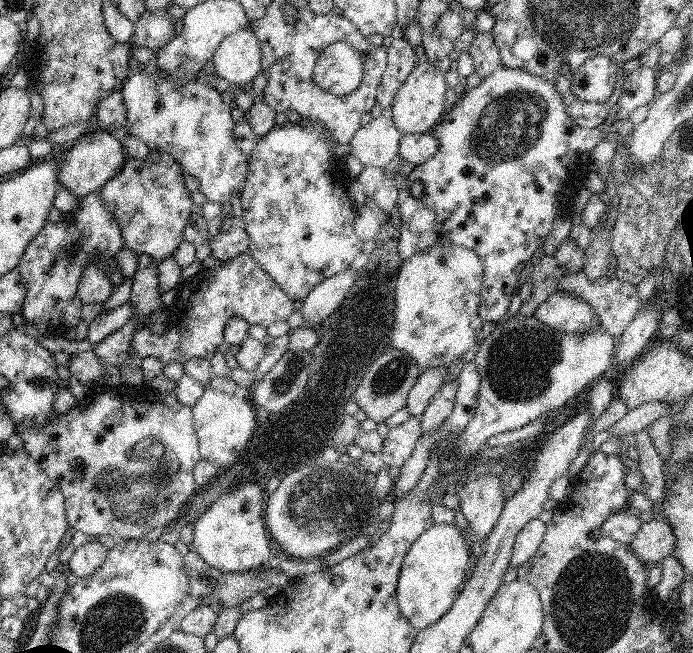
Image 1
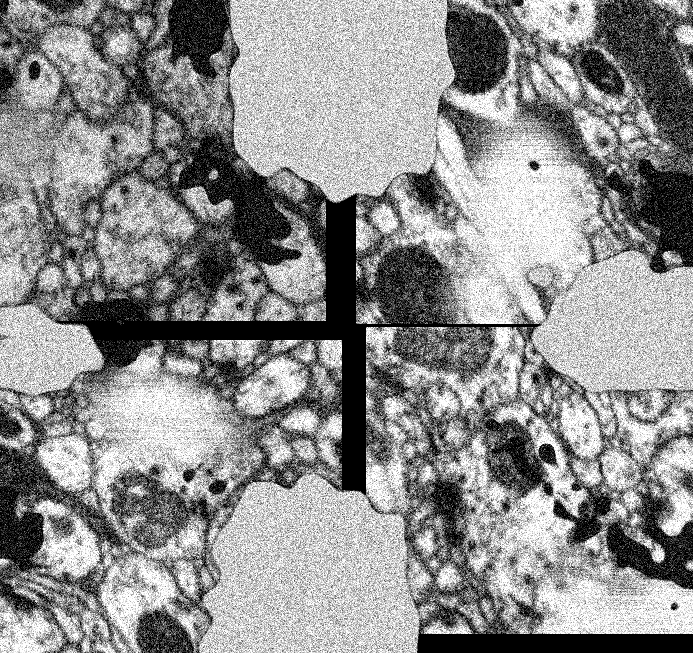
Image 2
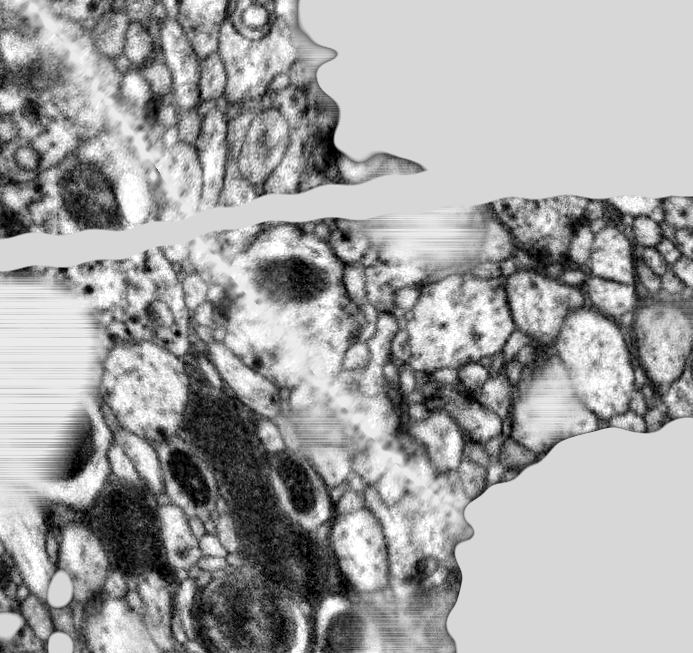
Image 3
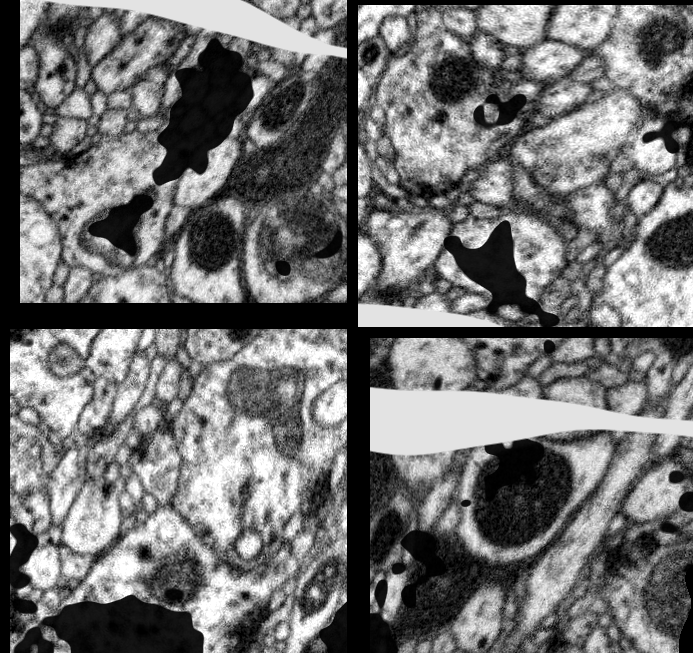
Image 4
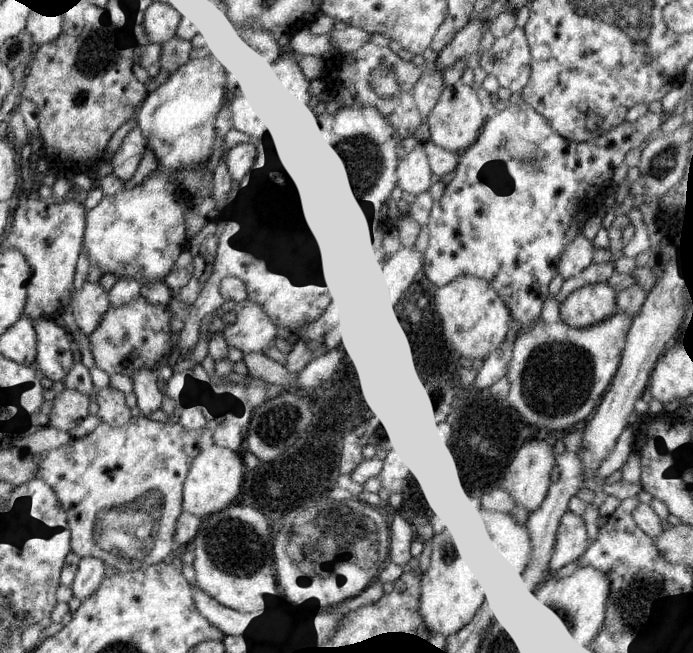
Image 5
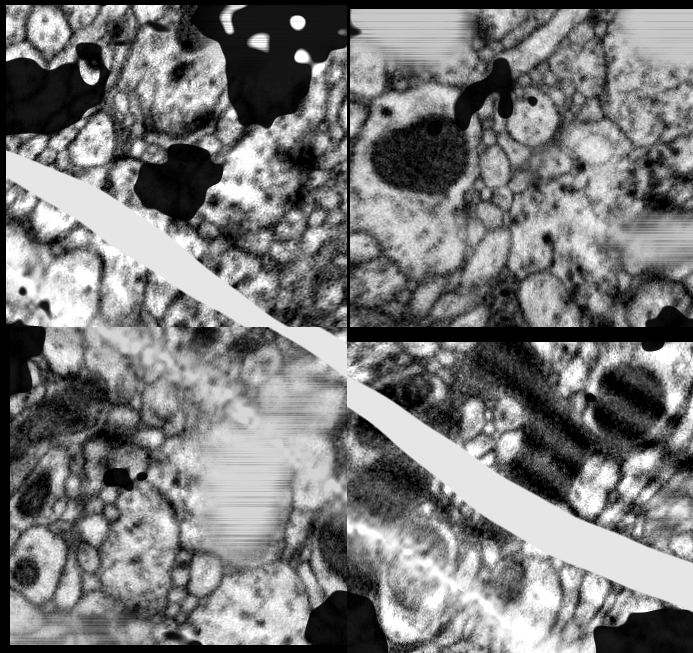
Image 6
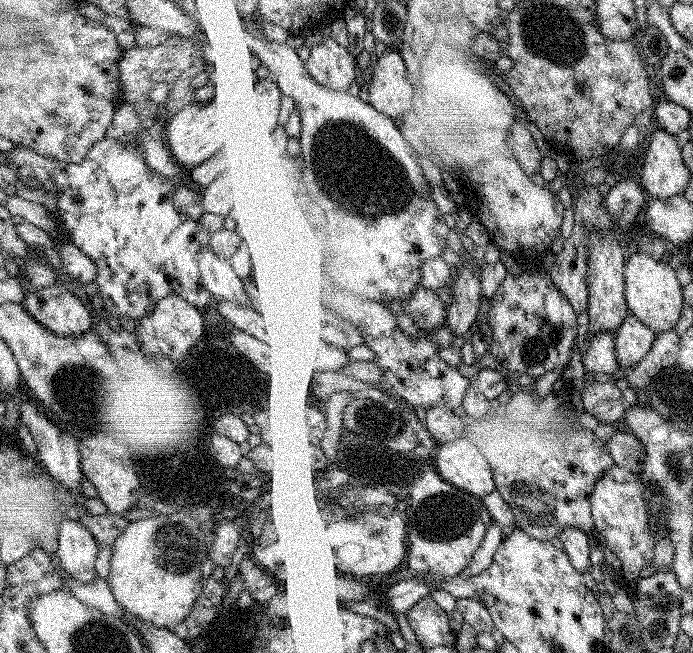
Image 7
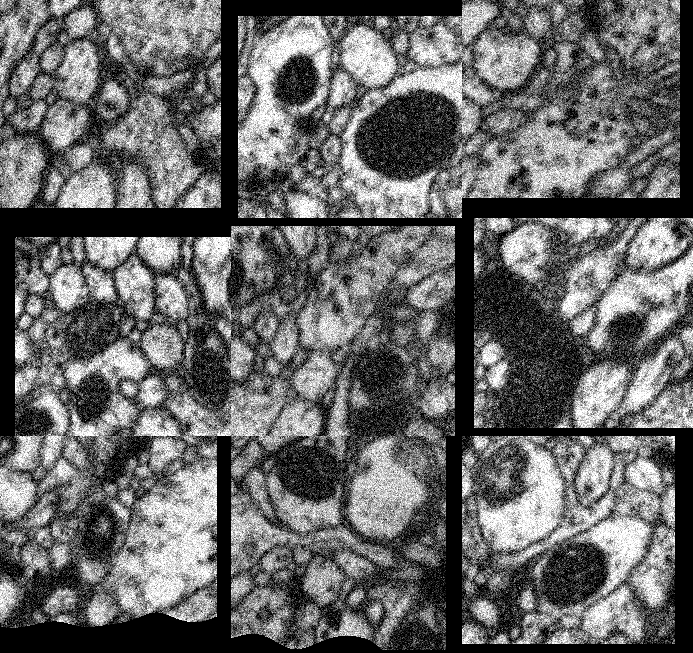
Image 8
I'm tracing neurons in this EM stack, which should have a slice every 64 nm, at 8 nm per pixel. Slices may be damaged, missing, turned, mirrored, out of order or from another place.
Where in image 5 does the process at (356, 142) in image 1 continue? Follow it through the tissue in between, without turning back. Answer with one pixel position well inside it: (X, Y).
(413, 176)

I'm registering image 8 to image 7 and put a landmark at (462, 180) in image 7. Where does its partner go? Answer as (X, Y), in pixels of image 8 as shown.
(307, 128)

